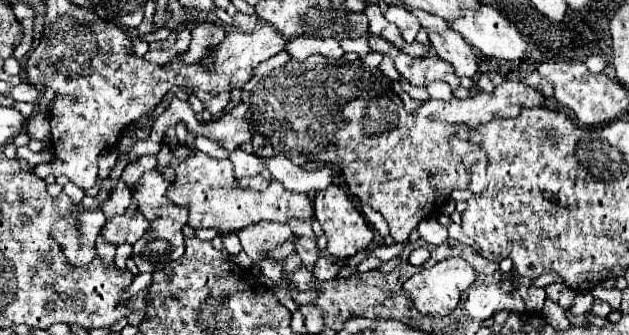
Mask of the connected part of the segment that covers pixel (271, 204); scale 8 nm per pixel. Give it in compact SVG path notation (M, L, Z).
M194 154L188 158L172 158L170 166L176 172L176 180L168 190L168 198L190 210L188 224L192 228L216 228L220 234L238 232L244 226L256 224L260 220L272 220L280 224L288 224L290 218L298 218L302 222L312 222L312 202L306 194L288 192L280 182L272 180L266 190L242 190L234 178L232 164L228 160L216 160L208 154Z

